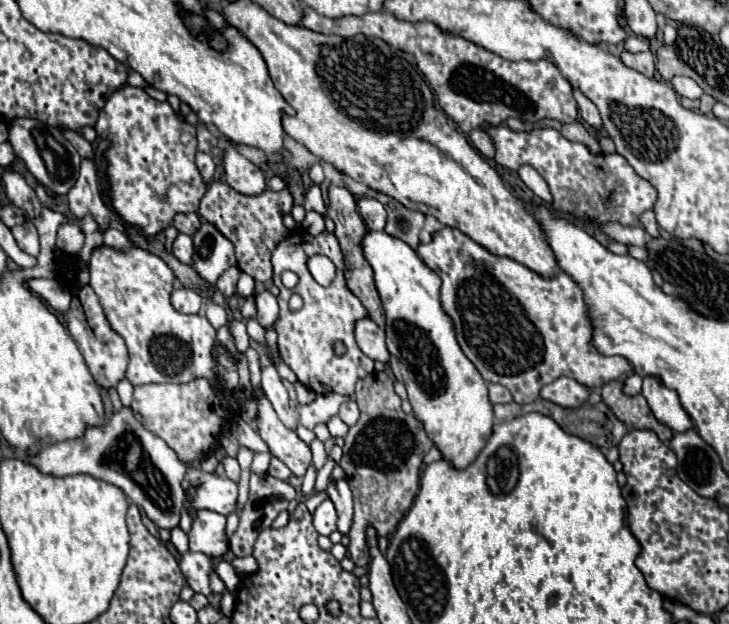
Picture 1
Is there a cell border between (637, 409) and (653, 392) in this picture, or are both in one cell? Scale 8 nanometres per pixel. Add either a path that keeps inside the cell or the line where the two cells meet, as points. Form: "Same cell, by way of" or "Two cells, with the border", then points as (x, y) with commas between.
Two cells, with the border (640, 393), (646, 399), (654, 416), (674, 432)

